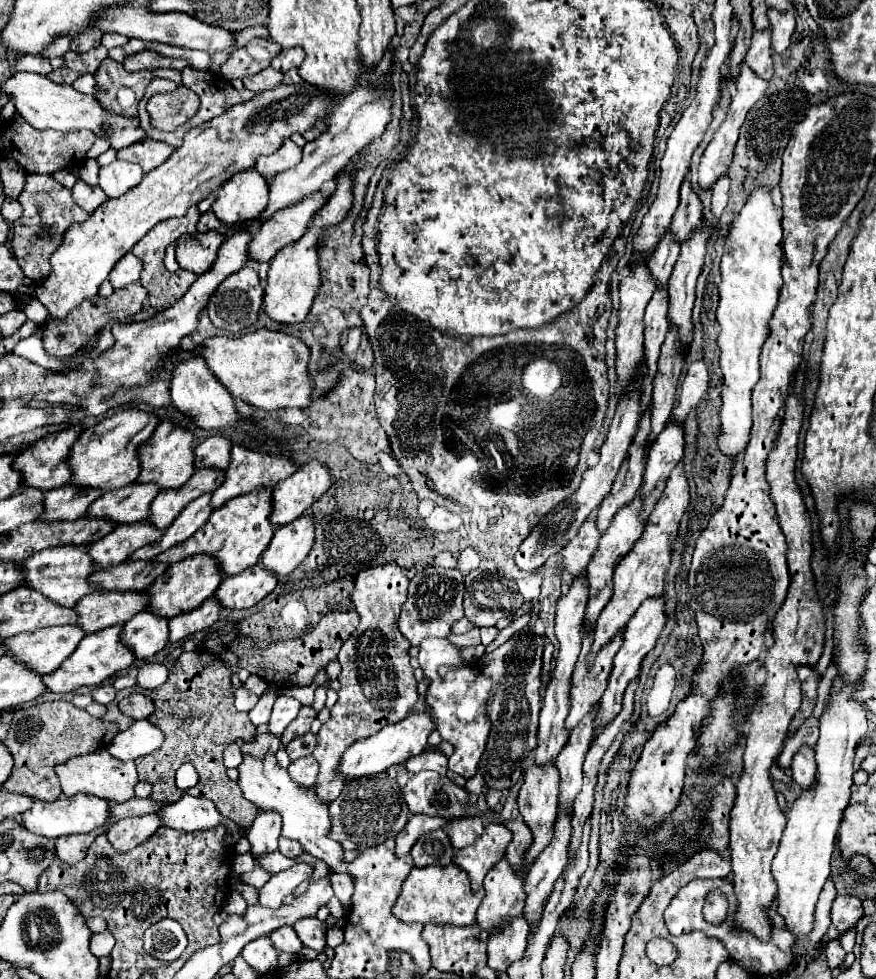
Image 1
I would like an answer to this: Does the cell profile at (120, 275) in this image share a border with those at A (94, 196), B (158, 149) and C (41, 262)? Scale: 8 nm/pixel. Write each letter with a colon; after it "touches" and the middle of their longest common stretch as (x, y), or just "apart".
A: apart
B: apart
C: apart

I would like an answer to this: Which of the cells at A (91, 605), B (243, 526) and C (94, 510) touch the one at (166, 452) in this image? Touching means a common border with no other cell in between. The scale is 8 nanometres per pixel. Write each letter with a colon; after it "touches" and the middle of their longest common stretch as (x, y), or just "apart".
A: apart
B: apart
C: touches (149, 483)

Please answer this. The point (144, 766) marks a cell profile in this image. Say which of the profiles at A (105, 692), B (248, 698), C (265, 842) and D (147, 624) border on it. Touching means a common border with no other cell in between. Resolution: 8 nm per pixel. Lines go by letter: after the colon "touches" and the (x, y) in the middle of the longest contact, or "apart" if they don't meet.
A: touches (113, 699)
B: touches (235, 707)
C: touches (253, 821)
D: apart

